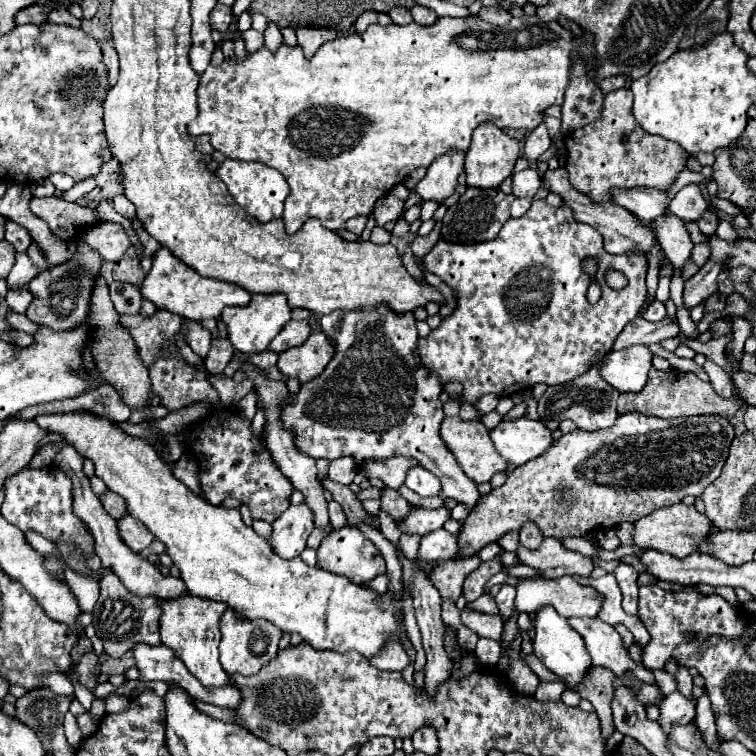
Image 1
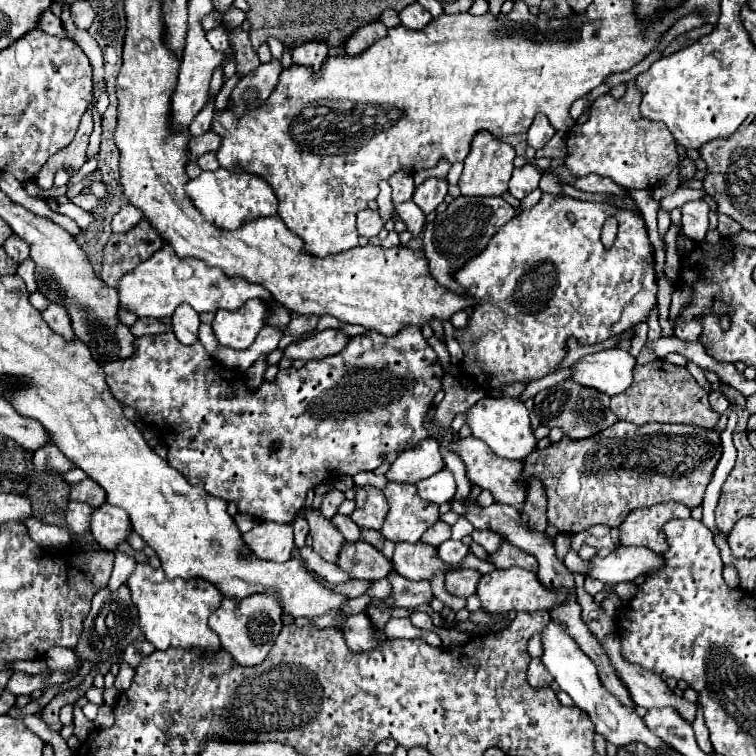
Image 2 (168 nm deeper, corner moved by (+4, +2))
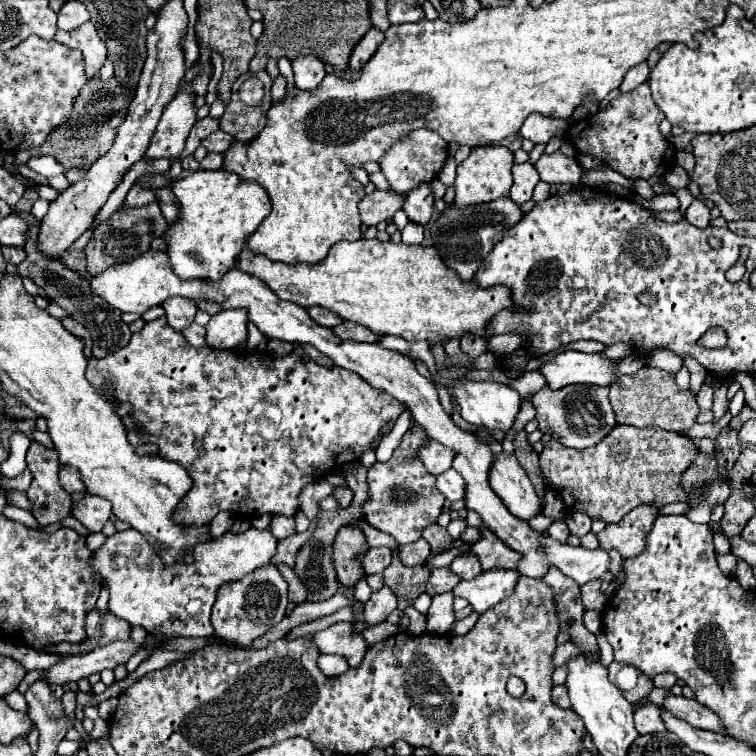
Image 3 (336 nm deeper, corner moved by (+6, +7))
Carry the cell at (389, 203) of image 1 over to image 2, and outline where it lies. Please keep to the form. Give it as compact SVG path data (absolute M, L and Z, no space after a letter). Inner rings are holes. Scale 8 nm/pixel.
M396 172L392 178L388 178L388 184L392 186L392 202L408 202L414 194L414 180L406 172Z

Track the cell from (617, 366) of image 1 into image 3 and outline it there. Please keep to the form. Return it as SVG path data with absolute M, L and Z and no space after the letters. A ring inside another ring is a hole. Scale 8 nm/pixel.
M562 351L556 357L552 357L548 363L540 365L538 371L546 377L546 385L550 389L562 389L570 383L588 383L588 385L602 385L608 387L612 385L620 375L634 375L638 369L642 369L646 365L644 357L638 355L630 355L622 361L608 361L606 357L602 357L600 353L588 355L588 353L580 353L580 351Z

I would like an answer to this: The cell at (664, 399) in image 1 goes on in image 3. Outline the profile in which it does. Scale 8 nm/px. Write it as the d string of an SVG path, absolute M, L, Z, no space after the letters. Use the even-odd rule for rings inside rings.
M642 367L636 375L622 375L614 385L610 385L610 403L616 413L616 421L620 425L634 427L660 427L664 431L682 433L694 425L696 415L700 413L696 397L690 391L680 391L674 375L654 369Z

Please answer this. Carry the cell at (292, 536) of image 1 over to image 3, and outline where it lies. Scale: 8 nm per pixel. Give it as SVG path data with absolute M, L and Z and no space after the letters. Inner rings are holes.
M136 529L116 531L106 539L106 543L92 553L92 575L100 577L100 583L108 587L110 601L108 609L116 617L128 621L130 625L142 625L148 633L164 635L164 637L208 637L212 635L210 611L216 599L216 591L226 581L242 579L244 575L252 573L254 569L268 565L272 555L276 553L276 537L264 529L248 529L240 535L224 533L222 537L206 543L194 545L194 561L190 565L166 565L160 557L156 557L154 547L138 533Z

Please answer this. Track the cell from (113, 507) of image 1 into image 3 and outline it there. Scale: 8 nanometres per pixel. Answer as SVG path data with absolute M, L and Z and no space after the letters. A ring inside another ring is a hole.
M60 467L60 471L58 471L58 475L60 475L60 485L68 491L68 493L74 493L74 491L86 491L84 489L84 483L82 483L82 479L80 479L80 475L78 475L78 469L70 469L70 467Z

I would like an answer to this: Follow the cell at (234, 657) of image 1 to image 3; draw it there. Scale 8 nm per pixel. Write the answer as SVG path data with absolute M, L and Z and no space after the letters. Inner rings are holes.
M264 565L262 569L254 569L254 573L238 581L220 585L216 593L216 603L212 607L214 633L230 643L246 647L284 619L286 605L288 605L288 585L282 573L278 573L274 565Z

